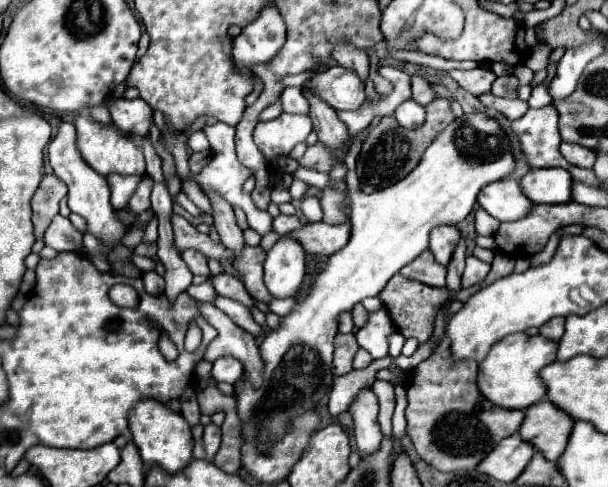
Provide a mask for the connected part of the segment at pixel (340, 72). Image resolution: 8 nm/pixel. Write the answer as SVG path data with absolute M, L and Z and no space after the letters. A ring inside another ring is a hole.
M330 66L322 72L316 72L310 88L334 110L356 110L366 98L364 84L358 74L342 66Z

